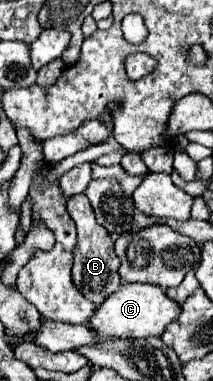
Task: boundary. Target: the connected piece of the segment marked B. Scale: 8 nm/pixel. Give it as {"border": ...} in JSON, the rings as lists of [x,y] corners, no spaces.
{"border":[[[80,193],[68,201],[68,211],[78,227],[78,241],[76,241],[76,249],[74,249],[74,267],[72,267],[74,285],[86,299],[90,299],[94,305],[100,305],[110,293],[114,293],[122,285],[122,281],[118,277],[120,261],[114,253],[114,241],[110,239],[108,231],[96,223],[92,205],[84,193]]]}

